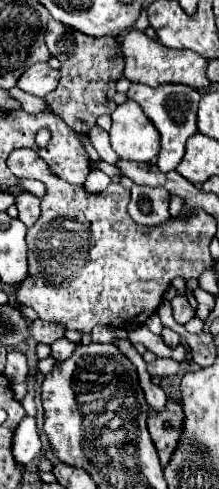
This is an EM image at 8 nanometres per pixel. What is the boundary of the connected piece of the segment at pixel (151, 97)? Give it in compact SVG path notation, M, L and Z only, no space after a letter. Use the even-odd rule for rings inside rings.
M132 83L128 89L128 97L134 99L136 103L140 103L142 111L146 113L146 117L154 123L154 127L158 129L160 137L162 137L162 149L158 153L158 167L162 171L172 171L178 167L178 163L184 157L184 145L188 141L188 137L192 137L194 133L198 133L196 127L196 117L198 117L198 103L200 103L200 91L192 89L190 85L180 85L180 83L168 83L168 85L160 85L156 89L148 87L148 85L140 85L140 83Z

